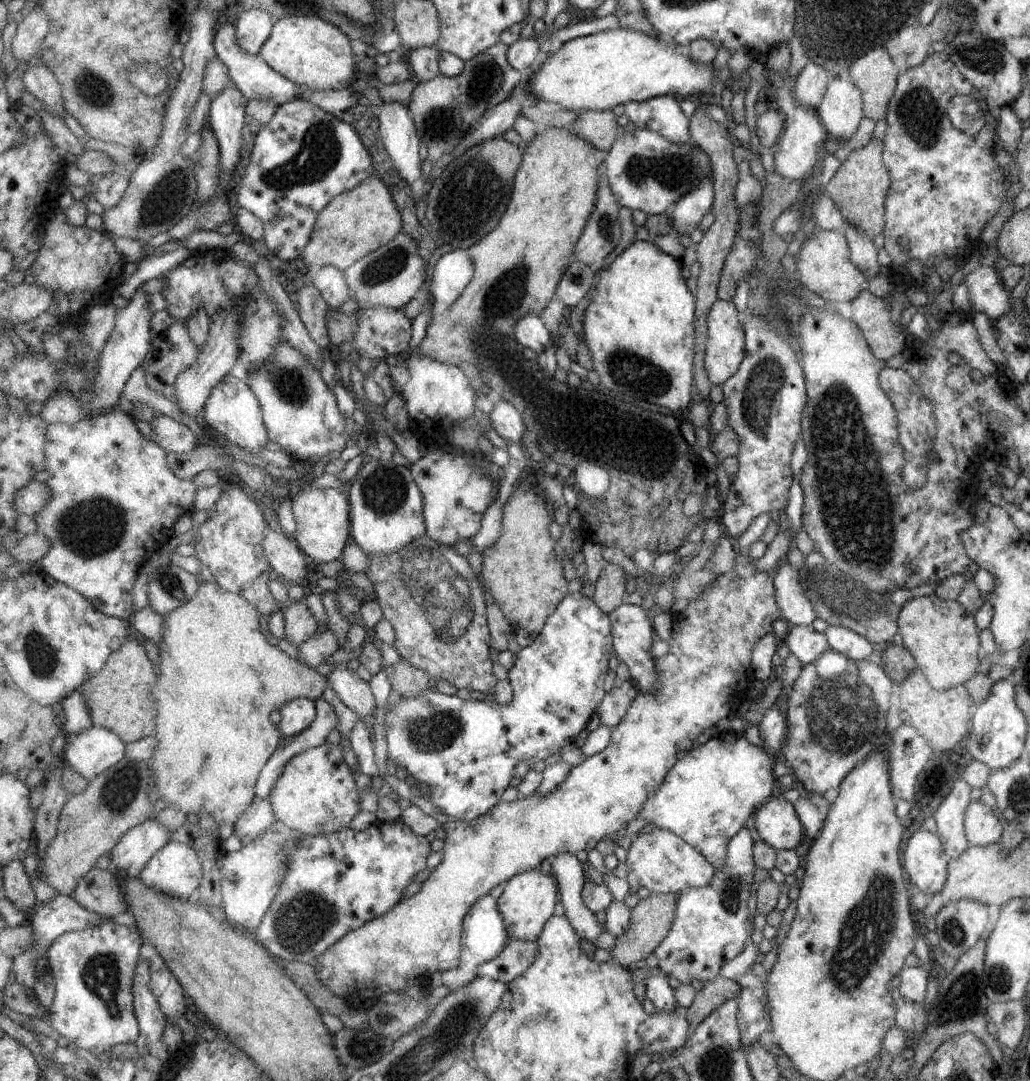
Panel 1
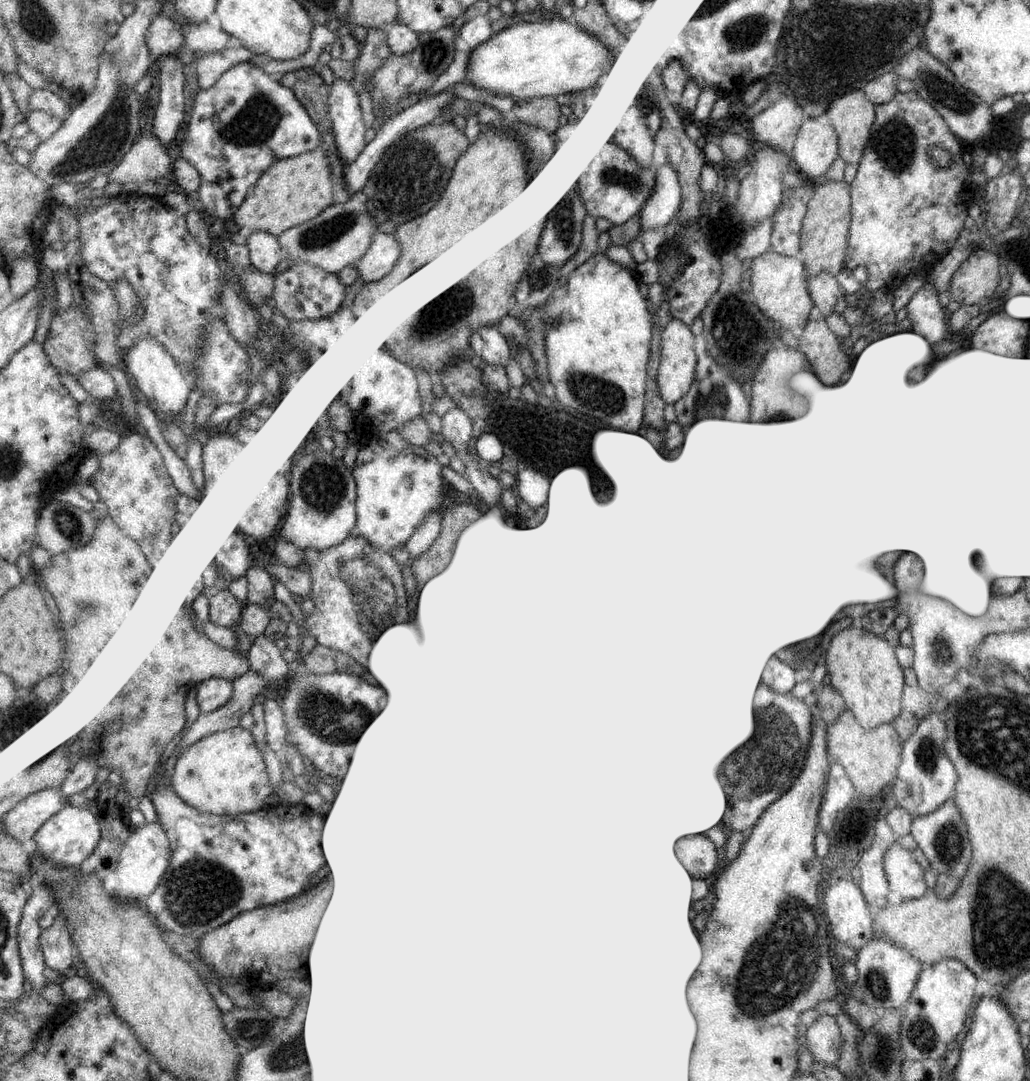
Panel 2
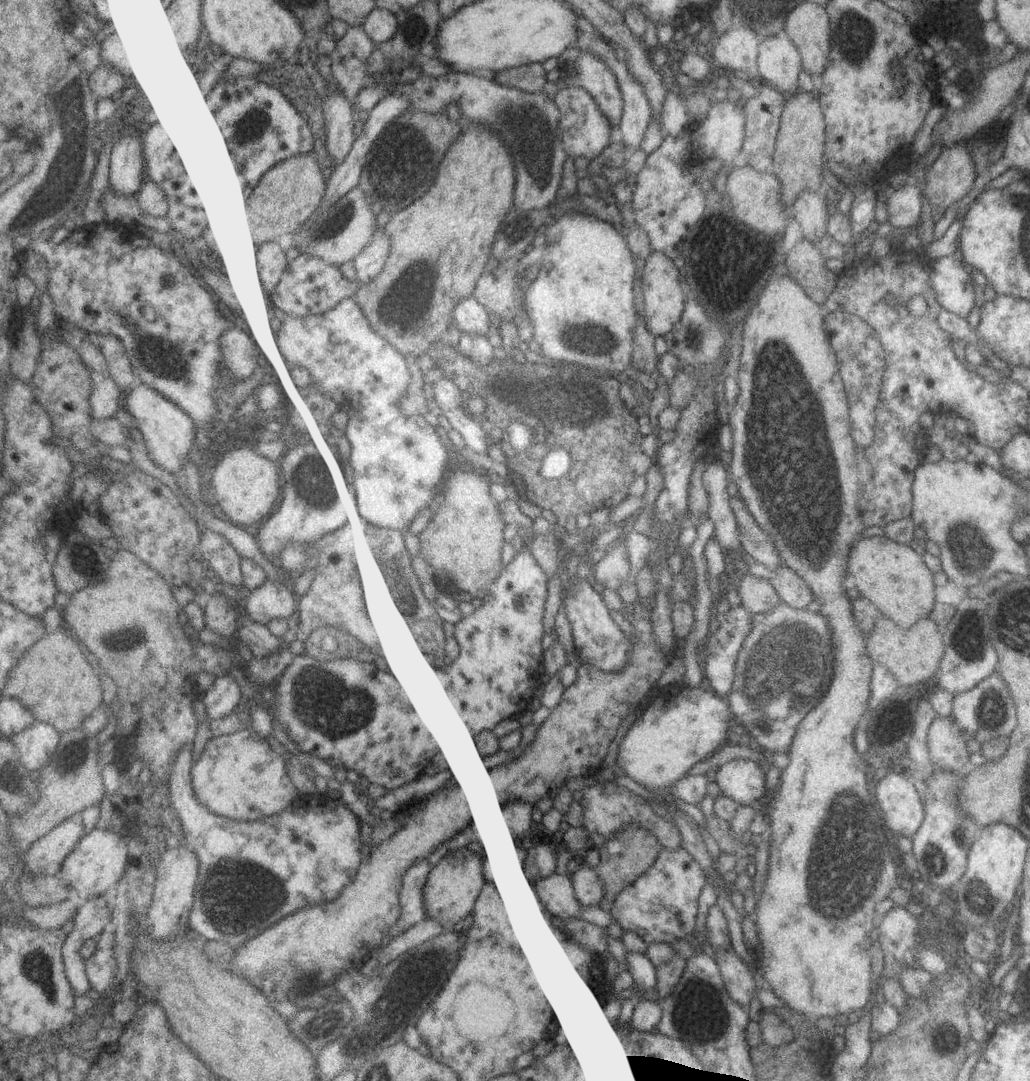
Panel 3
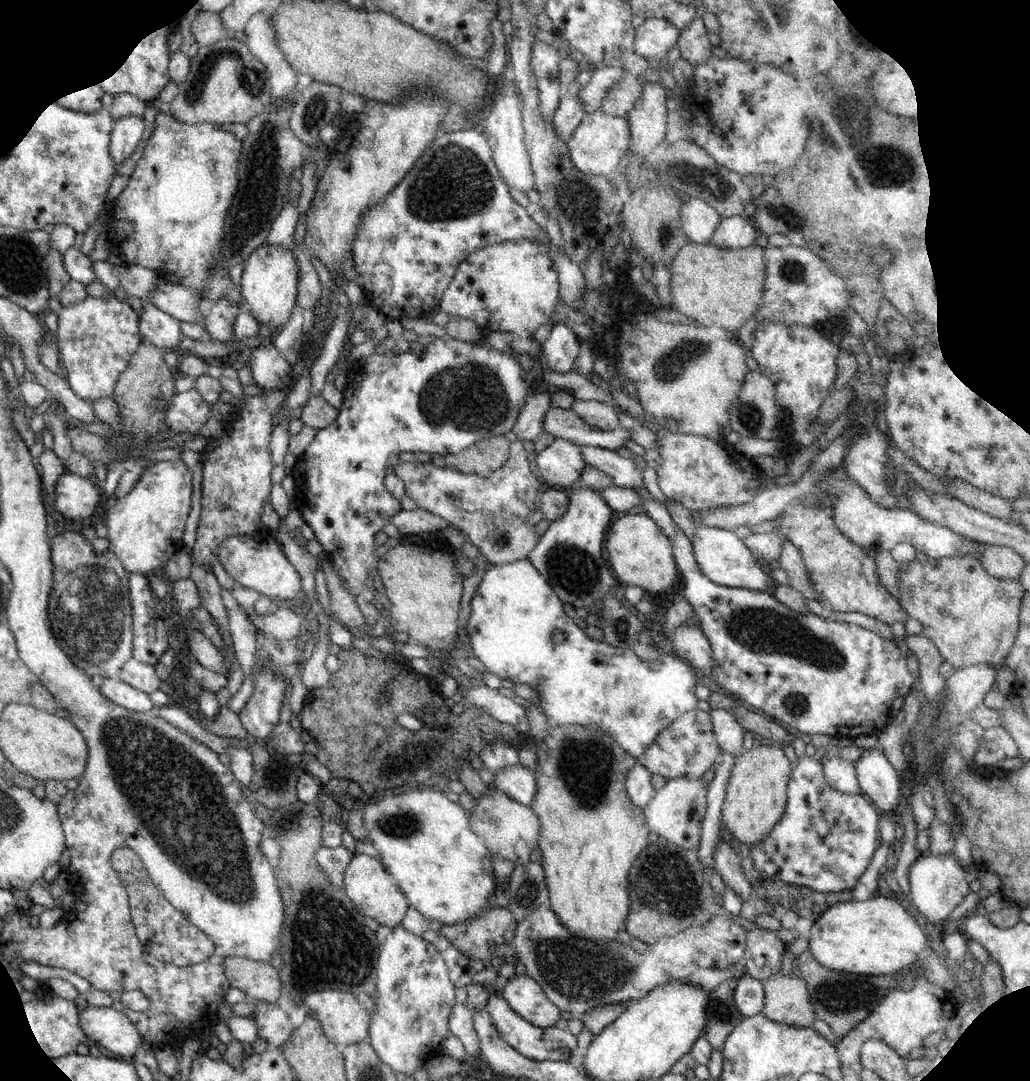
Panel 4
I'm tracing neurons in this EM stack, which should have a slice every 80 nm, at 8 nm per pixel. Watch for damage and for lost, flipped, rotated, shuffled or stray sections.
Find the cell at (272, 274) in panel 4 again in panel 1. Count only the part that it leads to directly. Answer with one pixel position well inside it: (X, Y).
(528, 902)

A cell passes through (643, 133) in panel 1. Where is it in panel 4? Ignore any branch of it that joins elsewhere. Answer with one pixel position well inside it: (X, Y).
(524, 997)

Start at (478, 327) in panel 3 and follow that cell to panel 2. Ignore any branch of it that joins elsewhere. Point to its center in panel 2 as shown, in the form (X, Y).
(490, 344)

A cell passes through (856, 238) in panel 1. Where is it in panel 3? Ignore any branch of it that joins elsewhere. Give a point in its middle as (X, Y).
(810, 211)

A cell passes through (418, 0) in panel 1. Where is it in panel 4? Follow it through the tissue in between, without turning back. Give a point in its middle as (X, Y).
(785, 1002)

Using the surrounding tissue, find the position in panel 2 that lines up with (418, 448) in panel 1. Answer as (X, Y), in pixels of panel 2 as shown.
(360, 439)

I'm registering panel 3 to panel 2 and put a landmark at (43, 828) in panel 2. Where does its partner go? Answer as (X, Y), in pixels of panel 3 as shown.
(75, 853)

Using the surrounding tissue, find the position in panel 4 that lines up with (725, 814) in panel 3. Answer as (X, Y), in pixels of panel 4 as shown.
(78, 458)

